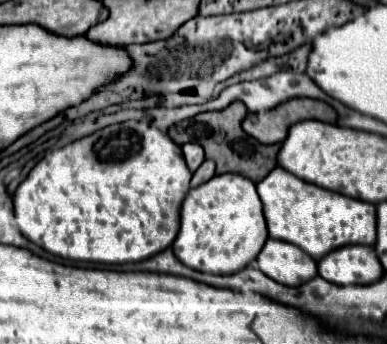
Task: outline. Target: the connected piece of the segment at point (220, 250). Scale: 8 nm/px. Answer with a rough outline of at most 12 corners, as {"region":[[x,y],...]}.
{"region":[[221,174],[187,192],[171,248],[235,274],[267,238],[255,182]]}

